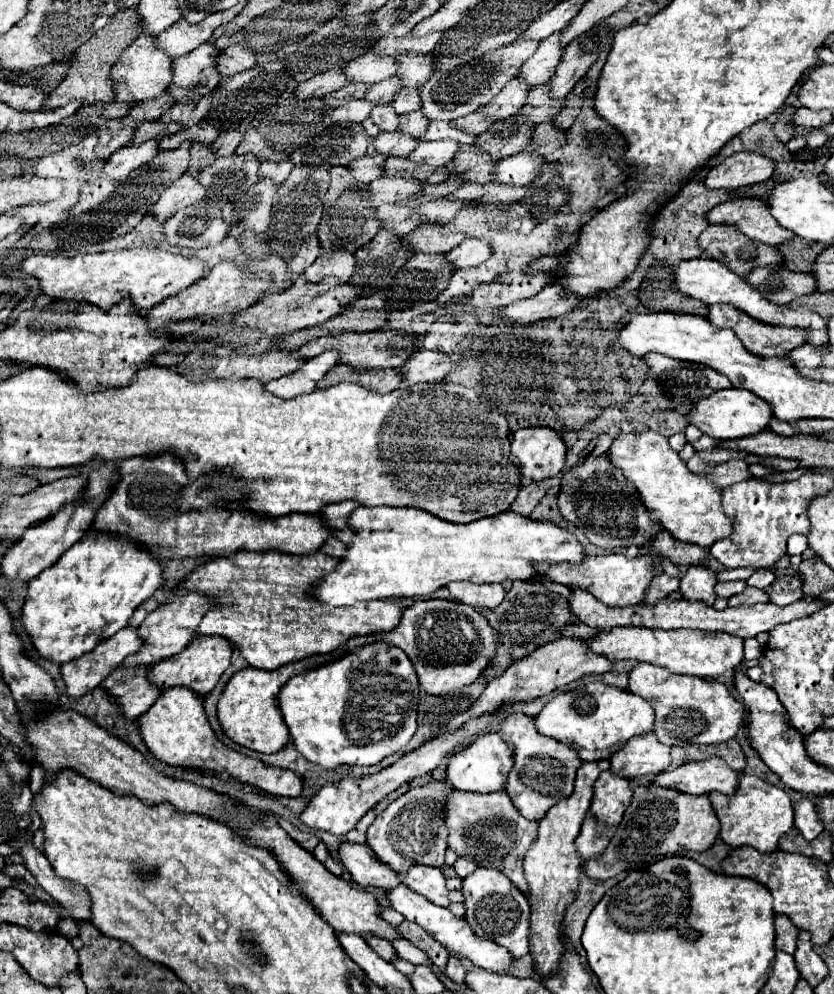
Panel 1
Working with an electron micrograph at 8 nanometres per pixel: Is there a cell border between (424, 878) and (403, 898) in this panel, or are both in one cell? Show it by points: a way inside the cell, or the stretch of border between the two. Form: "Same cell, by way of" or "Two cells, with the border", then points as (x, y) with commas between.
Two cells, with the border (401, 883), (404, 883), (414, 892), (425, 896), (432, 904), (449, 908)

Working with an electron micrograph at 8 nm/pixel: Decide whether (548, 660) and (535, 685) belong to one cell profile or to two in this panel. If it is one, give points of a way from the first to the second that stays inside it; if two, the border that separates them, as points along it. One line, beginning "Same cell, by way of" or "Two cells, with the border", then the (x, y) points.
Same cell, by way of (547, 673)

